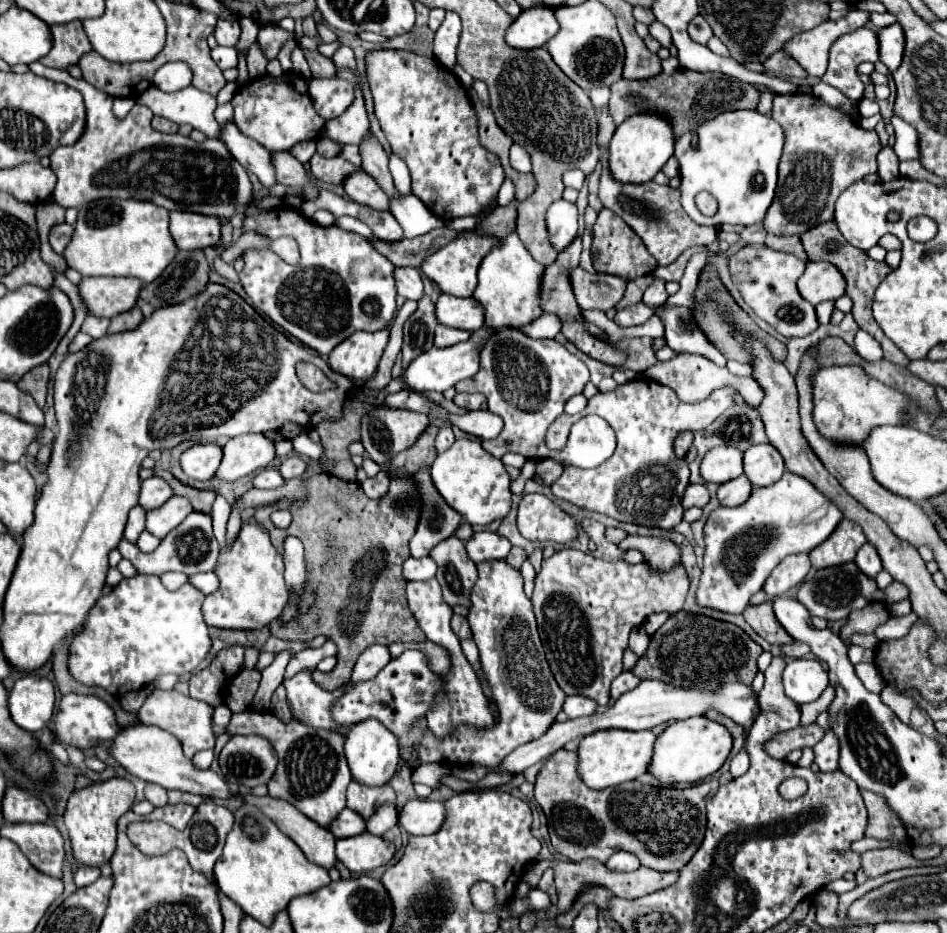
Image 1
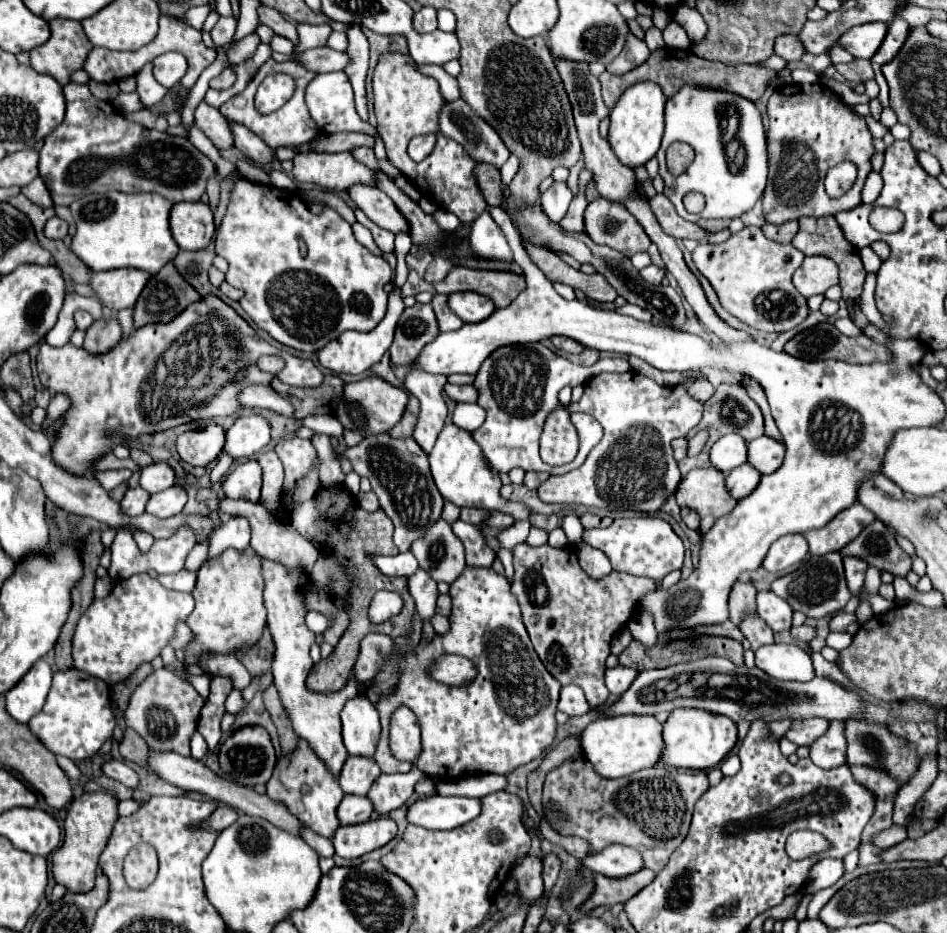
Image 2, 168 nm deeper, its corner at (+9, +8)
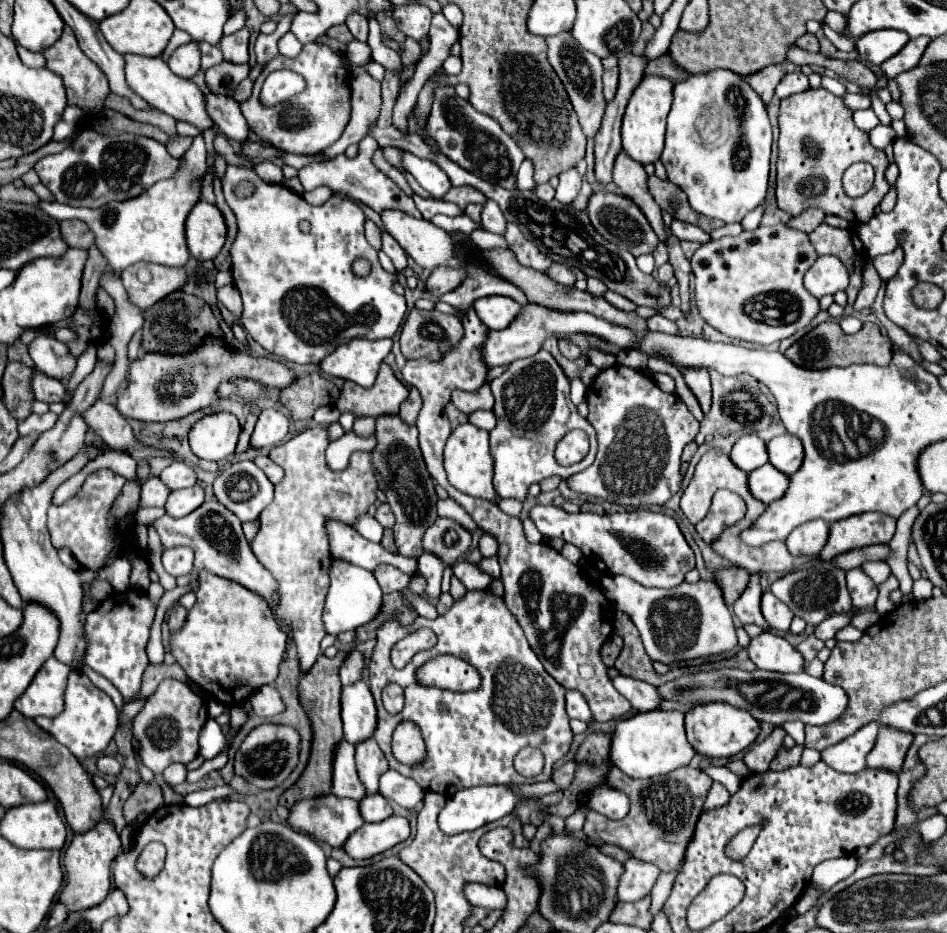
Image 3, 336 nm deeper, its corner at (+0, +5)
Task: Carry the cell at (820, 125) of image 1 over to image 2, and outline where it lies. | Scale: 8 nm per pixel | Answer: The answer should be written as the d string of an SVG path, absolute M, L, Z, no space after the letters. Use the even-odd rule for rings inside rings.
M813 83L813 85L783 85L773 91L767 103L767 113L769 113L769 131L767 131L767 151L769 151L769 179L767 187L763 191L763 215L767 223L781 225L791 219L799 217L823 217L823 215L833 215L841 209L851 209L861 203L861 189L865 183L867 173L871 171L871 155L875 153L873 147L873 137L871 131L865 123L863 117L855 115L851 107L847 107L841 97L831 91L823 83ZM841 161L853 161L857 165L857 193L855 199L831 199L827 197L823 189L823 179L825 173L835 167Z

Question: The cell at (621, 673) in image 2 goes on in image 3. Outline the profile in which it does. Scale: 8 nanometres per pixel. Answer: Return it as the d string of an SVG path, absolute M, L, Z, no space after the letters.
M616 676L614 678L614 686L618 688L620 694L626 696L626 700L632 704L634 710L638 712L648 712L648 710L656 710L662 702L658 690L648 684L648 682L640 682L640 680L632 680L628 676Z

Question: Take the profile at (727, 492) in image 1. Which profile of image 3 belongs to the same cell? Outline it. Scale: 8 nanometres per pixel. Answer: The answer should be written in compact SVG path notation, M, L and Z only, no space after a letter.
M764 464L762 468L750 472L748 482L750 492L764 504L778 500L788 490L788 476L784 472L778 472L778 468L774 468L772 464Z

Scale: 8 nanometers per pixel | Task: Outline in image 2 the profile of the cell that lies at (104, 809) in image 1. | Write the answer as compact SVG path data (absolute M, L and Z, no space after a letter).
M93 791L93 793L83 793L81 797L73 799L67 817L65 817L65 839L63 845L53 853L51 857L51 871L57 883L65 885L73 893L89 891L95 885L95 871L97 871L97 861L101 851L107 845L107 839L111 835L113 823L117 821L117 805L119 799L111 791Z

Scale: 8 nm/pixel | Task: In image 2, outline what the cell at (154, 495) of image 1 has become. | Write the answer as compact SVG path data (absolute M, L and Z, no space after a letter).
M165 463L147 465L147 467L141 469L139 485L141 485L147 493L155 495L155 493L159 493L159 491L163 491L163 489L167 489L167 487L173 485L173 469L167 467Z

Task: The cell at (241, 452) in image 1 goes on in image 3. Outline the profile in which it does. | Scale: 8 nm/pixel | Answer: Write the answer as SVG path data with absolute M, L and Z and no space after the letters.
M274 408L262 410L250 442L254 448L264 448L264 446L272 448L286 438L288 428L290 428L290 418L286 414L274 410Z

